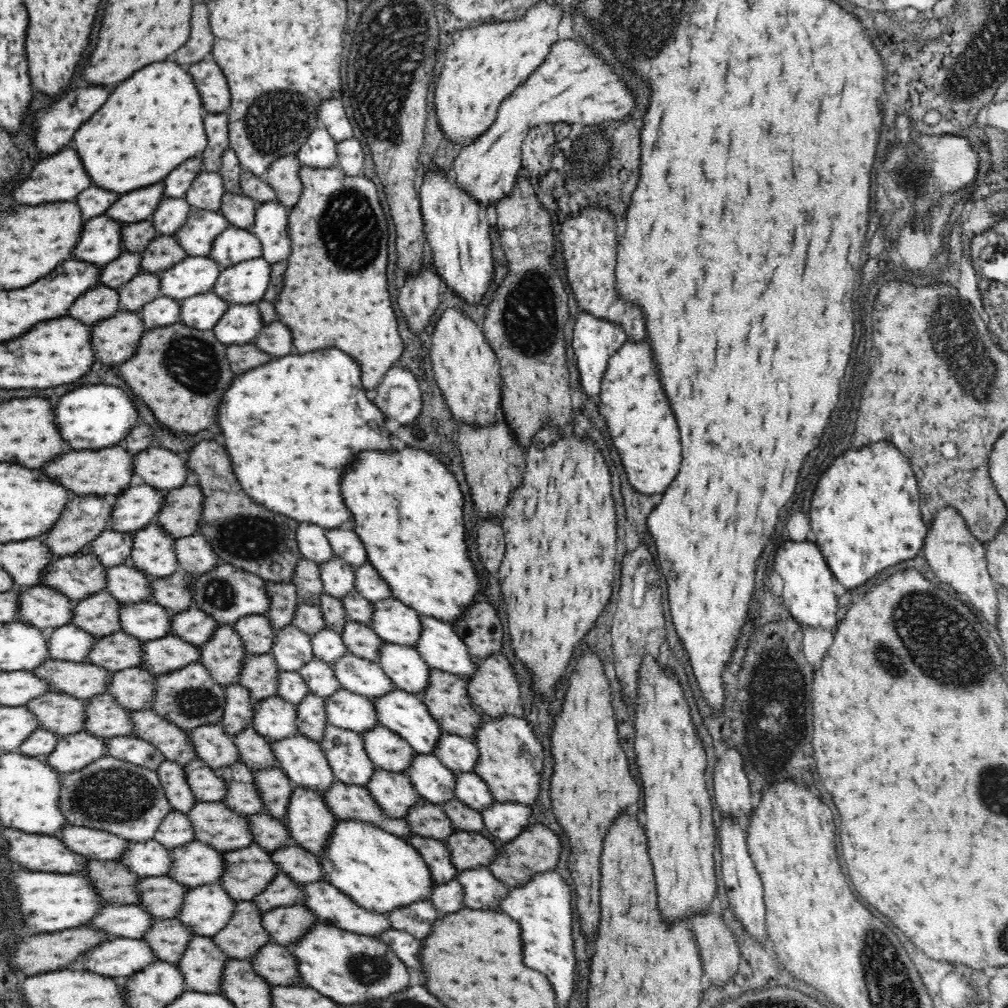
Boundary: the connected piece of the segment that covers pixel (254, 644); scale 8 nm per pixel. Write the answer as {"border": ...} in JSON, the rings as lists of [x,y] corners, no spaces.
{"border":[[[266,615],[245,616],[243,619],[237,620],[233,627],[249,654],[268,654],[272,650],[275,632]]]}

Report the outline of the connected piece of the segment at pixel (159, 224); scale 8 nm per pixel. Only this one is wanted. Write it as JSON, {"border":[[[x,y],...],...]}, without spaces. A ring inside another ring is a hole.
{"border":[[[162,198],[150,220],[158,235],[174,235],[188,218],[192,206],[183,198]]]}

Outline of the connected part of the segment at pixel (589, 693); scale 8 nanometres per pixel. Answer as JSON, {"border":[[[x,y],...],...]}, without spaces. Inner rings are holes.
{"border":[[[590,649],[578,658],[578,663],[569,676],[561,711],[556,715],[554,730],[551,732],[551,753],[554,761],[554,772],[550,778],[550,803],[552,813],[560,827],[564,829],[570,839],[570,857],[568,871],[574,880],[576,890],[576,912],[583,934],[596,935],[601,917],[600,882],[601,882],[601,855],[603,852],[604,836],[608,826],[614,822],[618,812],[626,812],[630,804],[634,804],[640,796],[640,786],[630,774],[630,766],[626,754],[618,742],[618,728],[616,728],[616,715],[611,703],[612,687],[604,673],[602,659],[596,651]]]}

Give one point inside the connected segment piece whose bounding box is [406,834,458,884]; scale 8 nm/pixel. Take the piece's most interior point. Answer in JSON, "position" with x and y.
{"position":[434,852]}

